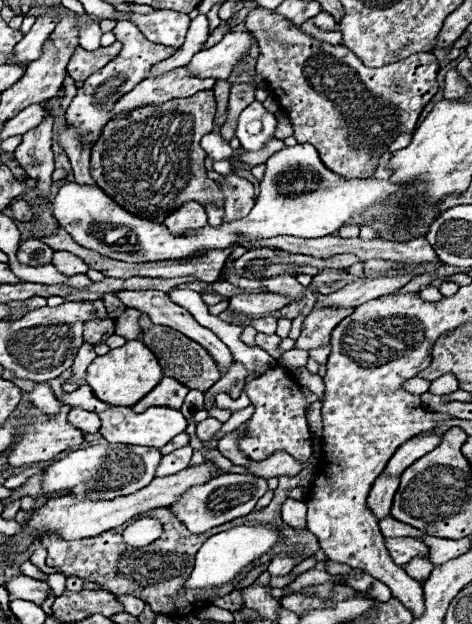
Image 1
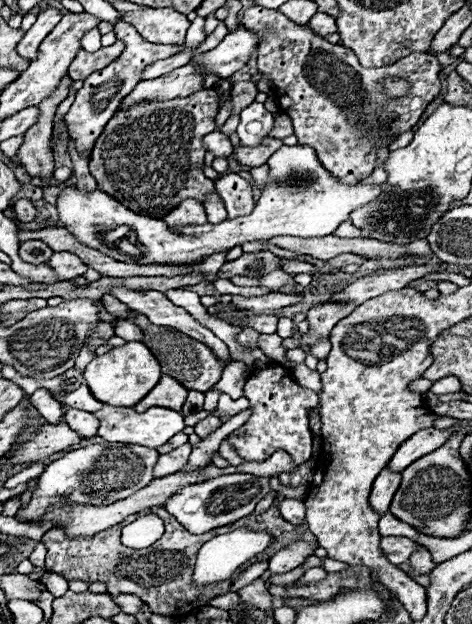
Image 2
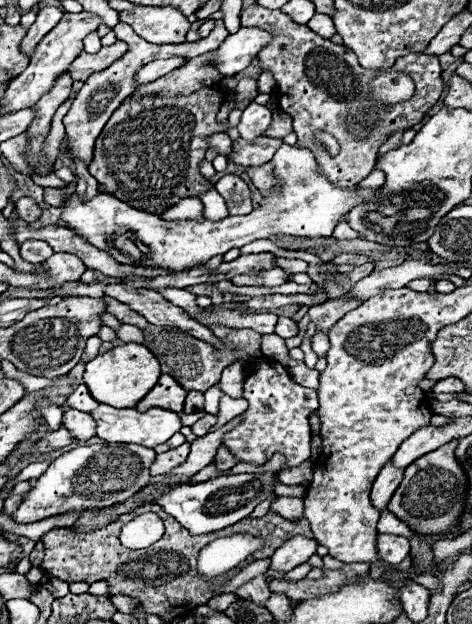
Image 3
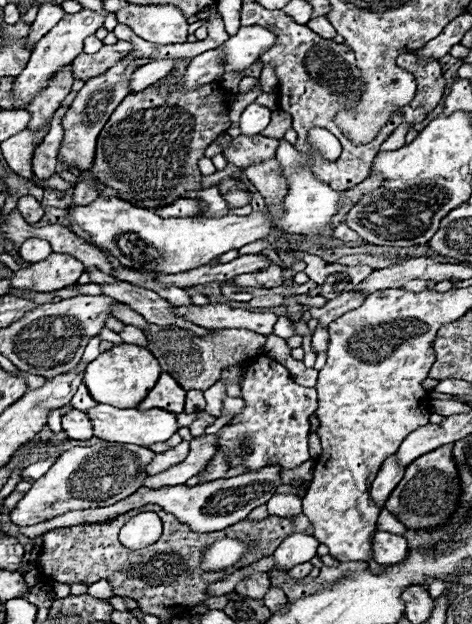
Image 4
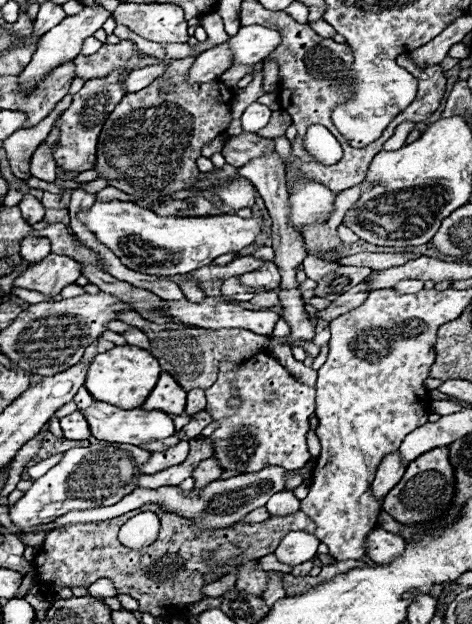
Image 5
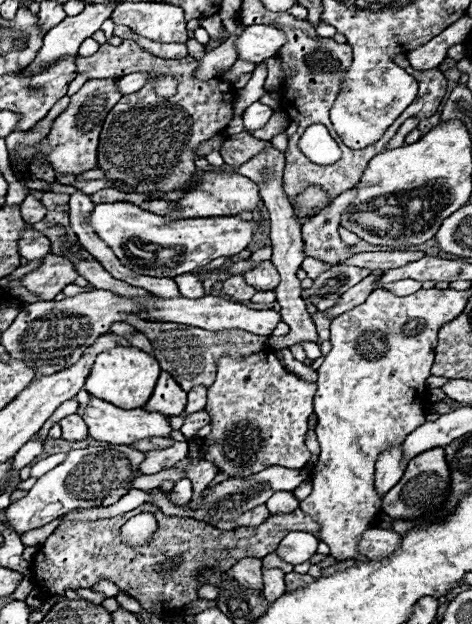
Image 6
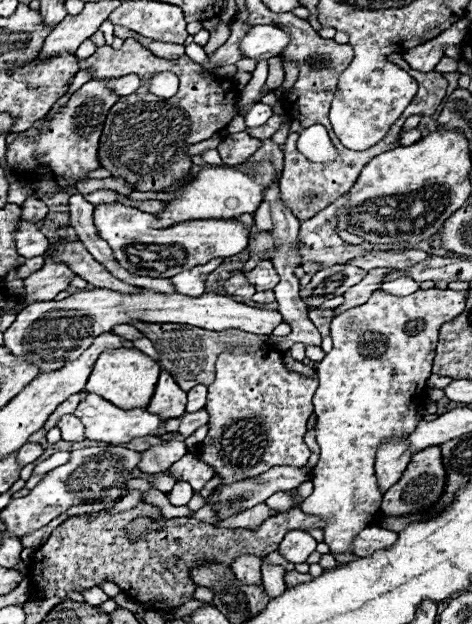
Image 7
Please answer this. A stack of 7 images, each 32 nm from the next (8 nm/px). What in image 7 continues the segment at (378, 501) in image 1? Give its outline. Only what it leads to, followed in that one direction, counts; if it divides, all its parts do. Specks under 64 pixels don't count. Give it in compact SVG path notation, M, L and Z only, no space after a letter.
M406 438L398 442L390 440L388 444L380 446L376 454L376 478L378 478L380 492L388 490L402 478L408 462L410 462L410 452L408 452Z

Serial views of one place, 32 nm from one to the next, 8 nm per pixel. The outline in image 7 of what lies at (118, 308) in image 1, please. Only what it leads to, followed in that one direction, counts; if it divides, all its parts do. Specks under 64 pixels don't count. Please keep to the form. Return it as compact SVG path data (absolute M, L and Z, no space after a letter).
M130 322L136 326L146 338L152 340L154 348L158 350L158 362L162 370L168 370L172 378L178 382L182 390L190 390L196 384L210 386L214 382L216 374L216 358L224 350L234 350L234 348L260 348L266 344L268 338L260 338L258 334L244 334L242 330L224 330L220 334L212 334L210 330L196 330L196 326L156 326L148 322Z

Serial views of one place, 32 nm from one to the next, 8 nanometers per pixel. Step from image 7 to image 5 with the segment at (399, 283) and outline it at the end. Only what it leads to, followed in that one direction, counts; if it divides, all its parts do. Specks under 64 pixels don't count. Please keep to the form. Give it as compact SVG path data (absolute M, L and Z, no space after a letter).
M406 280L406 282L400 282L400 286L396 286L394 290L398 290L400 294L414 294L414 292L420 292L424 288L424 282L420 280Z

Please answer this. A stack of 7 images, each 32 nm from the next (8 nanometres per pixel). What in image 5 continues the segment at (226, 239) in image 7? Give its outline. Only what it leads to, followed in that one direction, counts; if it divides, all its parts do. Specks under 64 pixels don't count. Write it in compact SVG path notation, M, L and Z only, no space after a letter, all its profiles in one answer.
M96 200L92 208L80 210L76 218L98 238L100 244L110 248L126 268L156 276L186 274L190 270L210 264L214 258L222 254L240 252L244 246L252 244L256 236L266 232L266 218L256 214L252 214L250 218L240 218L236 214L200 218L162 218L146 208L120 200Z

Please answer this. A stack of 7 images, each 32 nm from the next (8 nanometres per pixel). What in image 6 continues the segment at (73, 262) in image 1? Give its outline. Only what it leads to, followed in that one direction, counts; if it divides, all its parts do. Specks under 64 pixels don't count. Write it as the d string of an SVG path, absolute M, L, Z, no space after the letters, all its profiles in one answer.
M48 254L42 260L42 264L30 272L30 278L22 278L24 280L22 286L42 296L42 300L52 300L76 278L78 278L78 272L68 258Z

